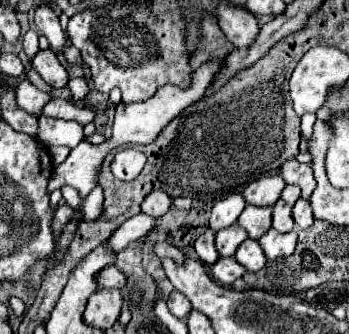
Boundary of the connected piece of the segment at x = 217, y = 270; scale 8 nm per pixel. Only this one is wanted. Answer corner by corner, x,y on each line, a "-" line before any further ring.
220,258
214,266
212,266
212,274
214,278
222,284
222,286
232,286
232,282
236,278
240,278
246,270
234,260
234,258

